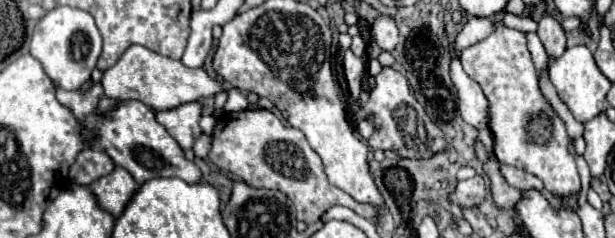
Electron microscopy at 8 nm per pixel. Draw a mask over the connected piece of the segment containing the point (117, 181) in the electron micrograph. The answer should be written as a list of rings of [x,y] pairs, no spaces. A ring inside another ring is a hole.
[[[114,168],[110,174],[98,178],[88,188],[94,192],[98,206],[106,212],[110,212],[114,218],[118,218],[128,204],[128,198],[132,198],[132,190],[136,190],[134,178],[124,168]]]

